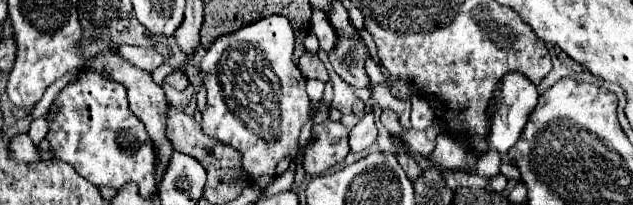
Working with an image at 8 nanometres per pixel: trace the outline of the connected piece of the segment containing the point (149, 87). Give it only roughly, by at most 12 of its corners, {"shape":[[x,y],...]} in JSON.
{"shape":[[111,52],[89,68],[127,88],[131,112],[157,150],[157,186],[171,160],[165,138],[169,102],[151,74]]}

